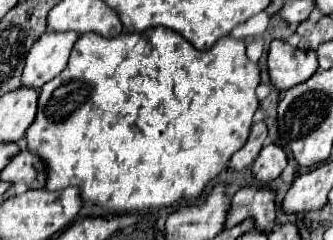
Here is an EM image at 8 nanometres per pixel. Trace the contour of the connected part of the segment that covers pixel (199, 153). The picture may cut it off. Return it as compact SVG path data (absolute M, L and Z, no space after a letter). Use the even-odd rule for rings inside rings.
M149 28L145 32L129 32L117 38L101 38L101 34L83 34L69 56L65 70L49 80L39 94L37 118L27 130L27 150L41 156L47 164L47 190L63 190L69 186L79 186L83 200L103 206L107 212L129 212L153 206L171 206L185 198L197 198L203 188L225 168L231 154L235 154L247 142L251 132L253 114L259 108L255 88L259 86L259 66L245 56L245 42L233 36L219 38L209 50L193 48L181 34L169 28Z

